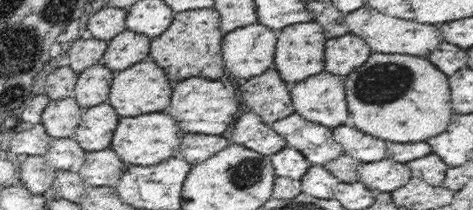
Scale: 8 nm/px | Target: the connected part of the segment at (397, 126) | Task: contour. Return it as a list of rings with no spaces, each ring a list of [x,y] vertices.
[[[371,53],[367,62],[359,66],[345,82],[347,90],[348,116],[353,124],[365,134],[377,136],[384,141],[409,144],[423,142],[445,132],[452,117],[450,103],[450,84],[448,76],[433,66],[426,57],[409,55],[390,55],[385,53]]]

